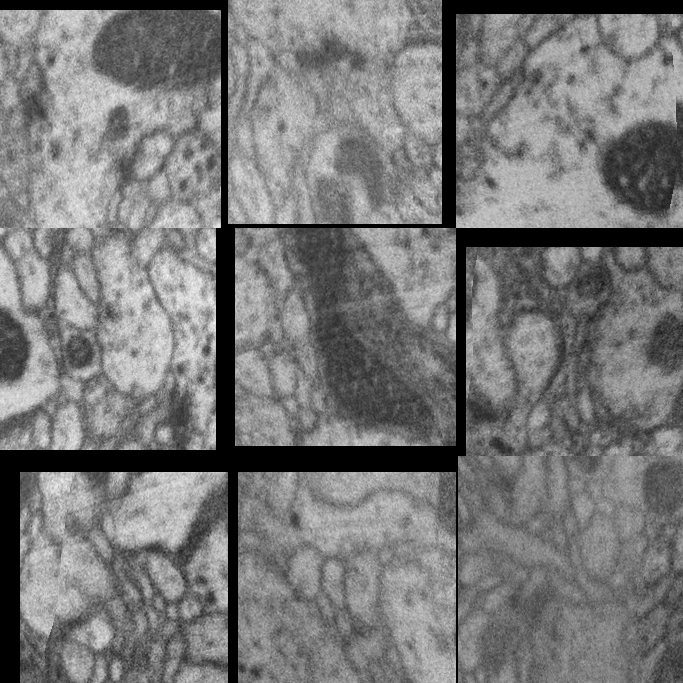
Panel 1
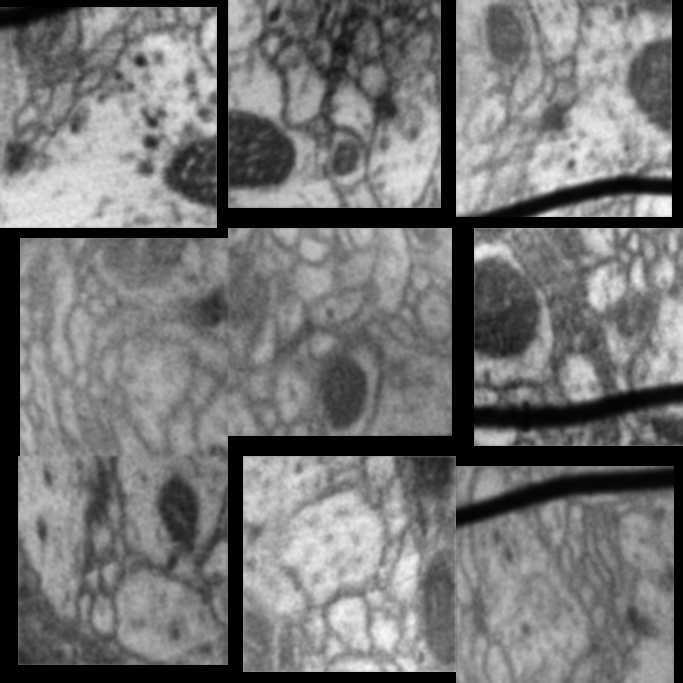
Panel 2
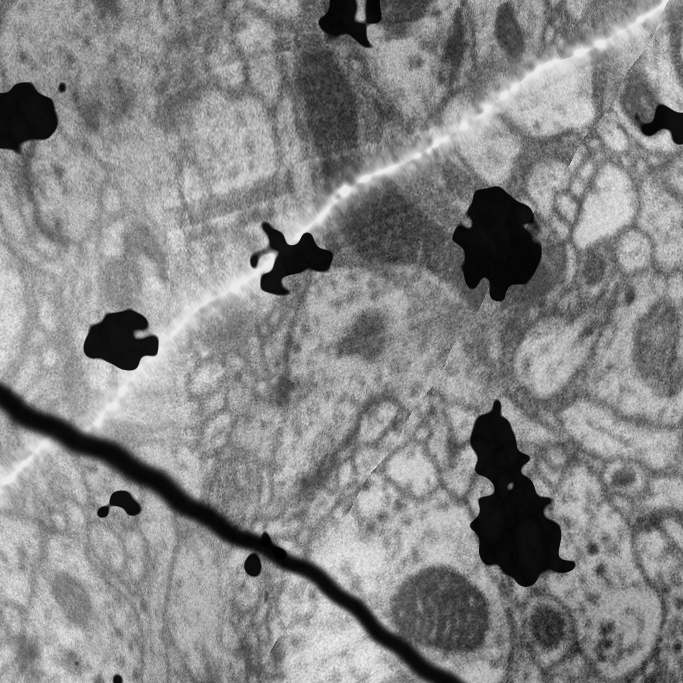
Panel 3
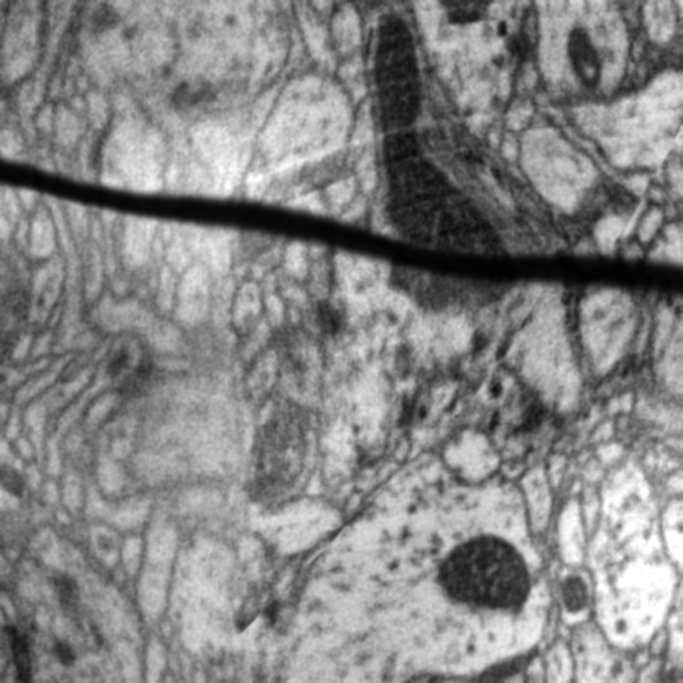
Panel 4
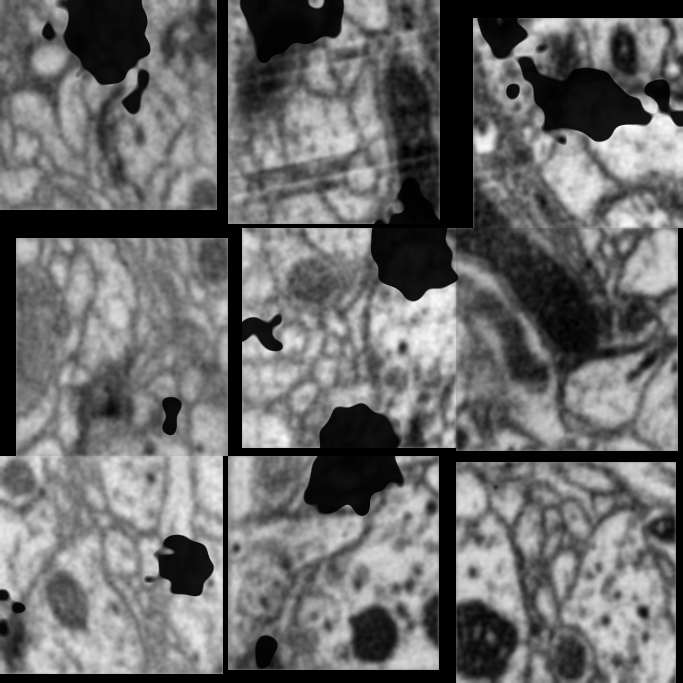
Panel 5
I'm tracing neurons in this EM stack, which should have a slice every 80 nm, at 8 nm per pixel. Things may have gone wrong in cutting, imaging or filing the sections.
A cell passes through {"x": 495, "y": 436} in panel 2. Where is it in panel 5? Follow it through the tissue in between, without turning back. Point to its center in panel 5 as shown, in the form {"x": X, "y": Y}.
{"x": 467, "y": 497}

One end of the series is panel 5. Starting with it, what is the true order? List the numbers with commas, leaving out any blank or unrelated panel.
5, 3, 4, 1, 2

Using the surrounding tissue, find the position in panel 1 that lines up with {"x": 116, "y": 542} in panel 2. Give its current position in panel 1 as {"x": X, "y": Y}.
{"x": 28, "y": 536}

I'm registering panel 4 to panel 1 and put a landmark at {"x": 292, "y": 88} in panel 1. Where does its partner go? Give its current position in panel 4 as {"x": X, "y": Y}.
{"x": 135, "y": 146}

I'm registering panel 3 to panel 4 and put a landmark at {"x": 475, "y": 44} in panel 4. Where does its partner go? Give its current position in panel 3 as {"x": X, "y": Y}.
{"x": 411, "y": 58}

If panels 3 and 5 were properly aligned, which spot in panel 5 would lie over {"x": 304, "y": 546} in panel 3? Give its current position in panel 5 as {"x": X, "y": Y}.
{"x": 350, "y": 524}

